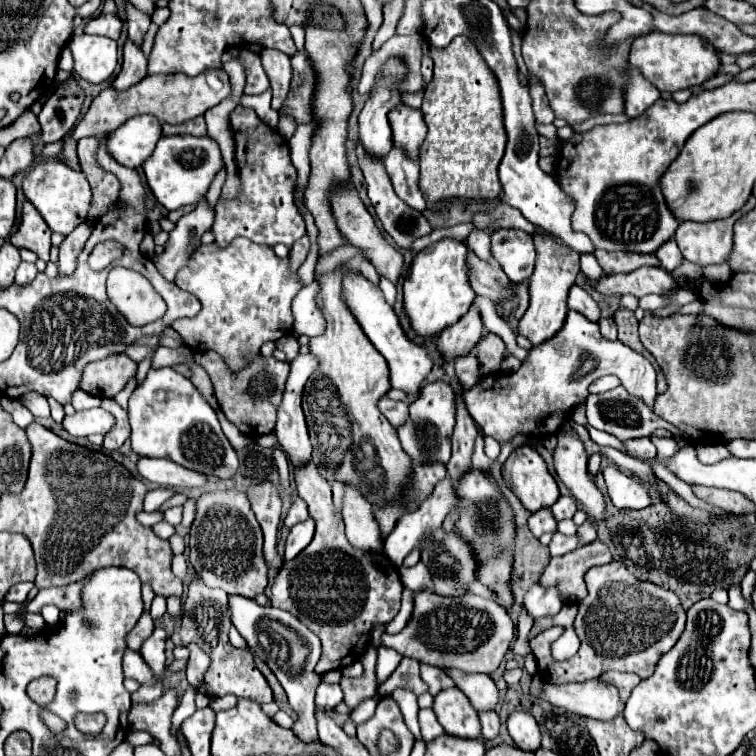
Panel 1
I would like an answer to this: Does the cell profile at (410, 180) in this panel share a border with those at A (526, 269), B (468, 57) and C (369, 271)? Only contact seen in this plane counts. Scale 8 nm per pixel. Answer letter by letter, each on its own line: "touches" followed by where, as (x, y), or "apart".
A: apart
B: touches (418, 181)
C: apart

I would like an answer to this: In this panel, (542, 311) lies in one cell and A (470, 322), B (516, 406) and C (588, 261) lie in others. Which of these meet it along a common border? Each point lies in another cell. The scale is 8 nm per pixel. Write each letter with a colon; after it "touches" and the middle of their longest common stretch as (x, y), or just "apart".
A: apart
B: touches (556, 332)
C: touches (579, 265)

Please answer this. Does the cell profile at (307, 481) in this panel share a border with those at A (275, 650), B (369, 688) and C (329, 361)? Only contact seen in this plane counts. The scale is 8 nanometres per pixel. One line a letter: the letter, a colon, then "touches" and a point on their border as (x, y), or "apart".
A: touches (308, 629)
B: touches (364, 652)
C: touches (320, 470)

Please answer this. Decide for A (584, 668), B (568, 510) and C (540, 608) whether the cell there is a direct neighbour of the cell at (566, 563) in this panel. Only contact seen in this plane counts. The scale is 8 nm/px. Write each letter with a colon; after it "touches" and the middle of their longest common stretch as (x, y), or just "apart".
A: touches (584, 580)
B: apart
C: touches (555, 586)

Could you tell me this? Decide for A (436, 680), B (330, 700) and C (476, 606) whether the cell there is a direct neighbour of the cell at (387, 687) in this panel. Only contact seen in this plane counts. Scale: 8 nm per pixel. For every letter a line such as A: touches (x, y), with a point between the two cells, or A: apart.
A: touches (422, 678)
B: apart
C: touches (412, 657)

